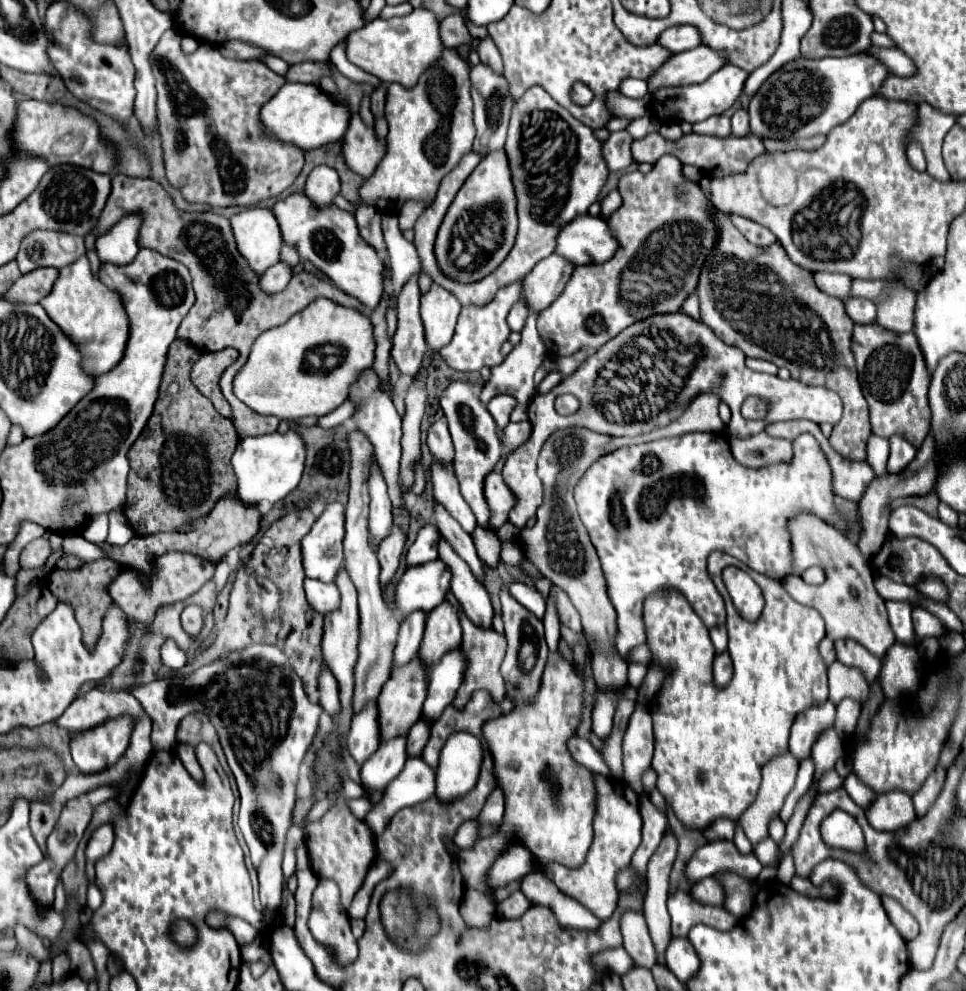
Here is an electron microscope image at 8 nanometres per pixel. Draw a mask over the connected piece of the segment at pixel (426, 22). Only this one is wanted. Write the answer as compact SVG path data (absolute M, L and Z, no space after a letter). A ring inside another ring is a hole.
M426 7L414 9L406 17L394 19L374 19L358 31L352 31L346 37L346 53L348 59L360 69L380 77L384 83L400 83L406 89L412 89L418 83L418 77L444 53L444 45L440 41L438 17L430 13Z

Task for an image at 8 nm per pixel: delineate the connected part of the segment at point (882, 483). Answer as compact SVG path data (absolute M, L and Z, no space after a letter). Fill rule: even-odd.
M926 437L922 447L918 449L914 461L900 473L884 473L880 477L874 477L874 481L868 485L866 493L862 495L862 501L858 501L858 515L860 515L860 539L858 549L866 559L872 559L882 541L888 533L888 515L890 515L890 501L894 497L910 497L910 495L926 495L934 487L934 471L936 471L936 451L934 451L934 439Z

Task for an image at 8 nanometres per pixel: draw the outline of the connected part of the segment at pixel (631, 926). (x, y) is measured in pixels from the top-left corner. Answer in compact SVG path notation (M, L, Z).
M626 911L622 915L622 937L634 967L650 969L656 963L658 953L654 953L654 943L650 941L650 931L642 913Z

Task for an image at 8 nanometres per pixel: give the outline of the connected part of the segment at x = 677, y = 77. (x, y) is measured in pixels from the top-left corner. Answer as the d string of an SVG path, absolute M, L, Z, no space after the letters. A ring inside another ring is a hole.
M700 45L690 51L682 51L666 59L660 69L656 69L648 79L648 91L654 93L664 87L692 85L706 81L714 71L718 71L726 59L722 53L714 53L712 49Z

